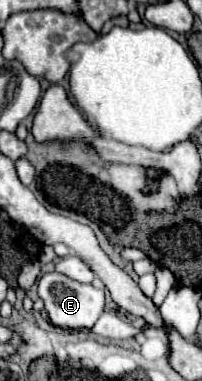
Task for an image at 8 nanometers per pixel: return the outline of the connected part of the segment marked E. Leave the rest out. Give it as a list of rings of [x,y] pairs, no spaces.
[[[56,271],[46,273],[44,277],[40,277],[38,295],[46,303],[46,311],[50,315],[50,321],[56,327],[62,327],[62,329],[90,331],[94,327],[94,323],[98,321],[98,317],[102,315],[102,311],[104,311],[104,291],[98,291],[92,285],[76,283],[76,281],[68,279],[66,275],[60,275]]]

